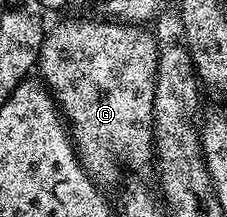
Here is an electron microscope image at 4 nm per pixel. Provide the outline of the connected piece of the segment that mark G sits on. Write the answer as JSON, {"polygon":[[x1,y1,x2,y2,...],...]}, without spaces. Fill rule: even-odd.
{"polygon":[[99,20,64,21,53,29,51,26,40,45,38,73,56,100,85,171,93,181,107,187,119,179,120,165,144,165,153,160,152,116,158,51,155,36,149,30,147,33,144,25]]}

